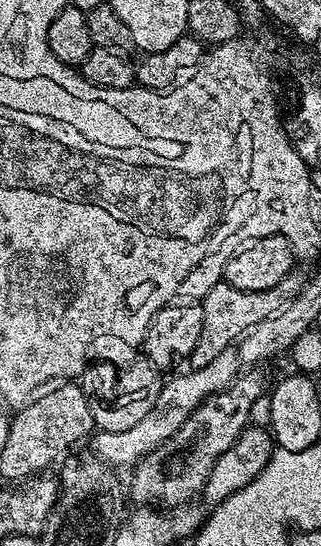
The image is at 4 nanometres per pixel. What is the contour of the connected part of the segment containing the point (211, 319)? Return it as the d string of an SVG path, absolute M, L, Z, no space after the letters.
M289 272L272 290L236 290L236 286L225 282L212 286L212 290L208 290L208 294L200 301L204 322L200 326L200 338L196 338L196 346L188 357L189 367L208 366L208 362L214 361L219 354L224 354L224 350L233 348L251 328L264 322L264 318L279 312L292 297L298 296L304 285L304 276L300 272Z

